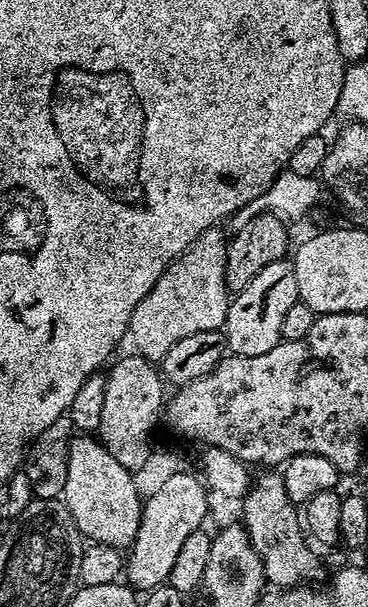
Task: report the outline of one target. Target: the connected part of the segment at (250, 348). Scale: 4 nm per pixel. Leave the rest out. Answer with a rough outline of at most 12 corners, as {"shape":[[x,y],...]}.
{"shape":[[287,257],[235,291],[222,327],[235,356],[262,356],[282,341],[300,301]]}

